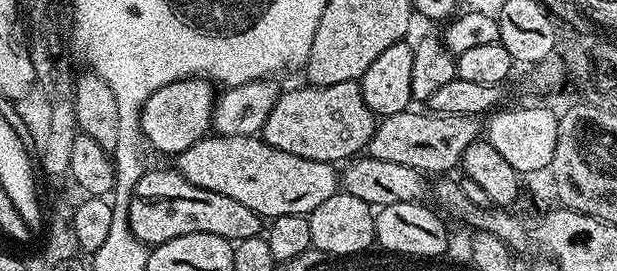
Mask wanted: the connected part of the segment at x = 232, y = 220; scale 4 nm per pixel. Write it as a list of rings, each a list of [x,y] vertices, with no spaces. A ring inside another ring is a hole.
[[[174,167],[147,168],[136,183],[131,206],[128,207],[128,219],[136,239],[149,247],[193,233],[220,235],[220,239],[233,243],[257,237],[264,229],[263,218],[254,213],[252,207],[244,207],[244,203],[236,203],[236,199],[228,199],[228,195],[216,195],[216,191],[188,183],[188,179],[184,179],[184,175]]]

